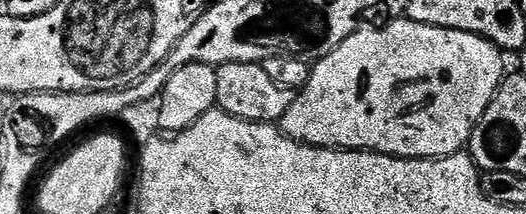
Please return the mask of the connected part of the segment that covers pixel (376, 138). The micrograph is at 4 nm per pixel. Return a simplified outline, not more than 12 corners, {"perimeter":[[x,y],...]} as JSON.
{"perimeter":[[395,18],[312,67],[299,144],[435,160],[505,79],[496,44]]}

